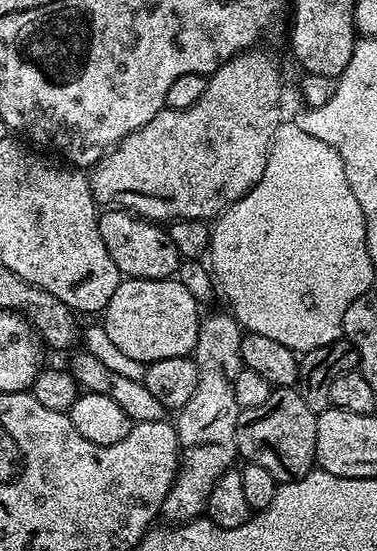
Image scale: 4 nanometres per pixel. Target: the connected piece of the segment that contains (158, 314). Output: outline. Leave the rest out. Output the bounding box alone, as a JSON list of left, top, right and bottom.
[102,277,201,364]

